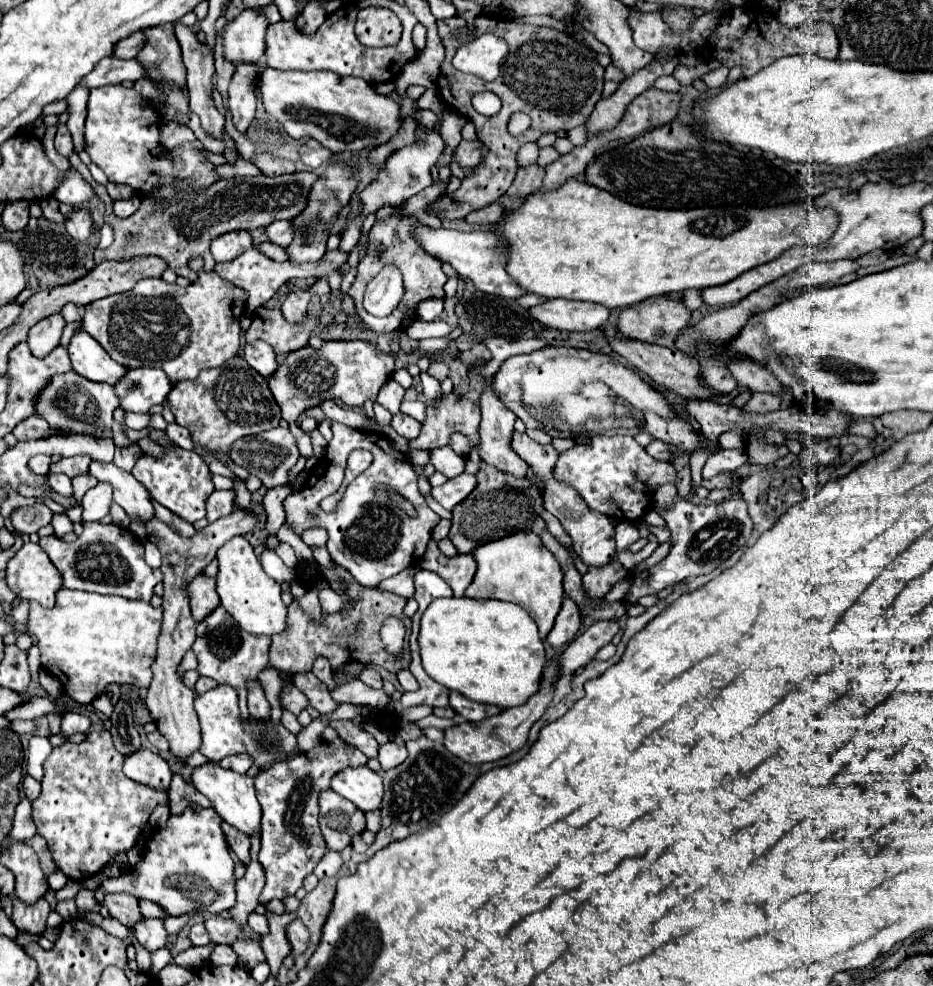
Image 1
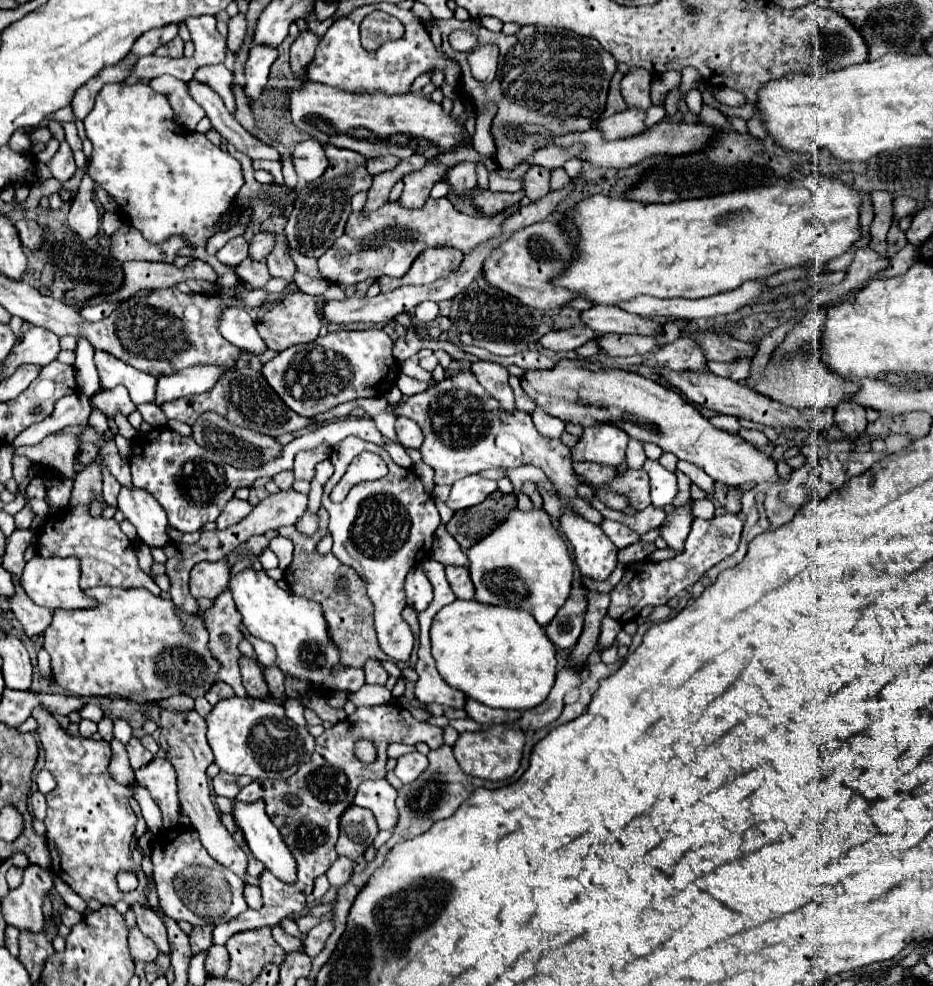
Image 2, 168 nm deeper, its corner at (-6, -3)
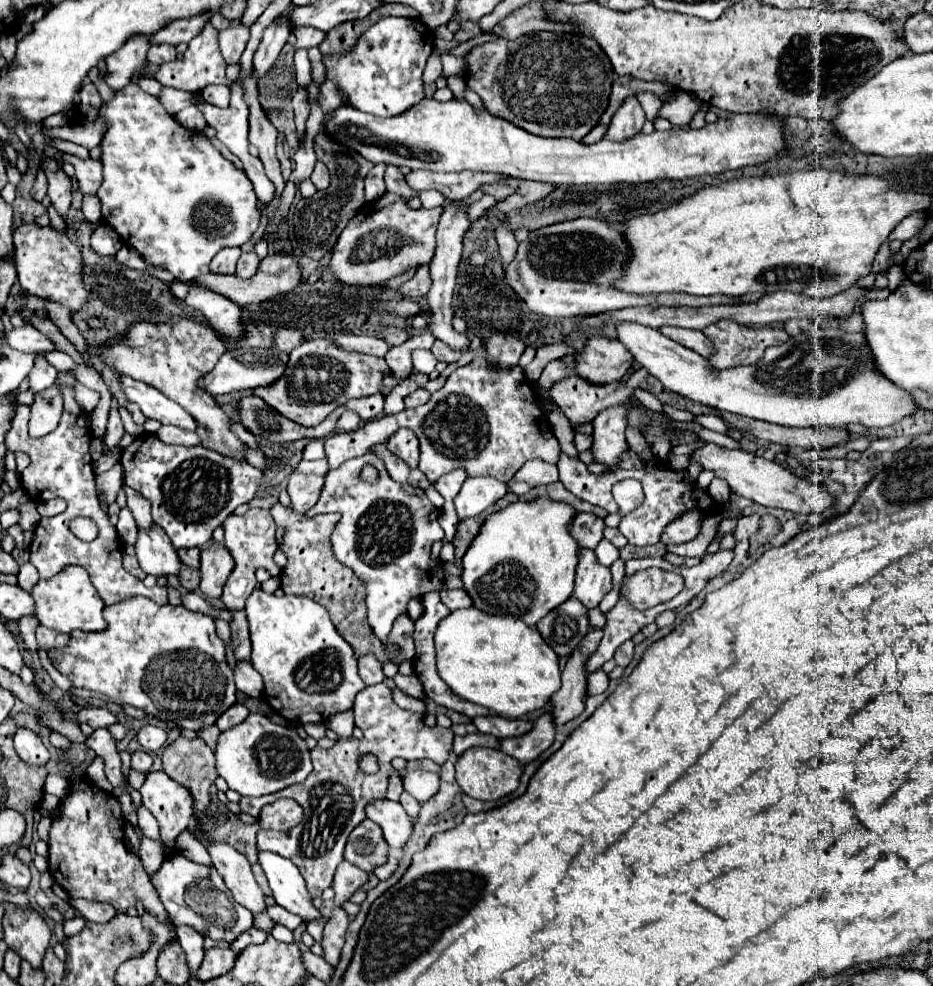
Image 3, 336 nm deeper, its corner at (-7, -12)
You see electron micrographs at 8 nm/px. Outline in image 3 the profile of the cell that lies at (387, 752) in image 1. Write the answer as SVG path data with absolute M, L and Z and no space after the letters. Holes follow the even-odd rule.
M409 771L403 777L403 787L409 791L419 803L429 801L431 795L439 791L439 775L437 773L427 773L427 771Z

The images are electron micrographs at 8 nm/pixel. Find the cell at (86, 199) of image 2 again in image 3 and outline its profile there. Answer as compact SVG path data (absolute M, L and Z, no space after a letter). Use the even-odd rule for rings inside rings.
M75 157L75 161L71 161L71 165L75 167L75 177L79 183L79 189L83 195L93 195L97 193L101 181L103 181L103 165L101 159L79 159Z

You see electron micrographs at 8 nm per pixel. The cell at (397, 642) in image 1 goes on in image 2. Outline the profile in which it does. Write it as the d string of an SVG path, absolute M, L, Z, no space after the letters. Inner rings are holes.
M348 436L332 448L330 462L334 464L334 474L324 484L322 506L330 514L328 528L334 538L332 554L342 564L352 566L360 574L360 578L366 582L368 596L376 608L374 624L376 624L380 648L388 654L388 658L392 658L396 662L408 662L412 648L414 648L414 636L412 636L408 622L402 618L402 610L406 606L404 578L418 564L420 554L422 554L422 558L428 558L428 554L430 554L434 532L440 526L438 508L436 508L434 500L424 492L420 478L412 470L398 466L390 458L390 454L378 444L366 442L358 436ZM364 450L376 452L382 458L386 458L388 474L380 480L356 484L352 488L352 492L346 496L346 500L340 504L330 502L332 488L344 476L348 464L354 460L354 456L362 454Z

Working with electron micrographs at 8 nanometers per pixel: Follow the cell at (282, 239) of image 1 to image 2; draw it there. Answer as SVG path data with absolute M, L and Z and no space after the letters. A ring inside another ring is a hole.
M258 232L250 242L250 258L262 260L274 250L274 246L276 246L276 236L272 232Z

